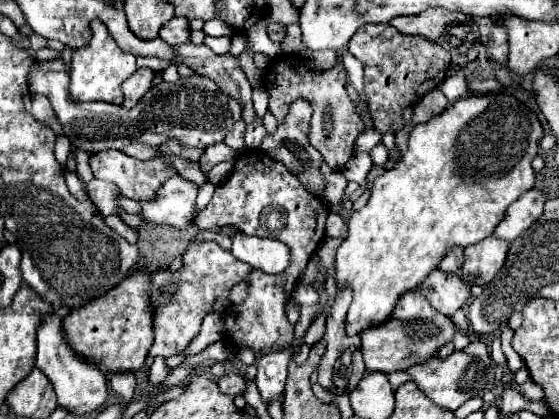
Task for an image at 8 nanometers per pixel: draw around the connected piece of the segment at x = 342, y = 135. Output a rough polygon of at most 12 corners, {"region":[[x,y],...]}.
{"region":[[298,56],[266,68],[268,110],[312,104],[308,140],[342,170],[364,130],[342,64],[314,72]]}

